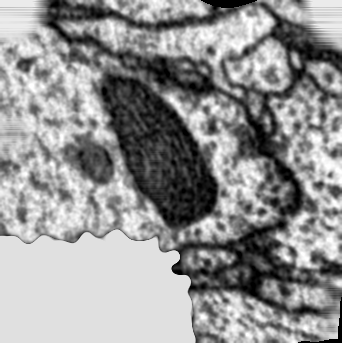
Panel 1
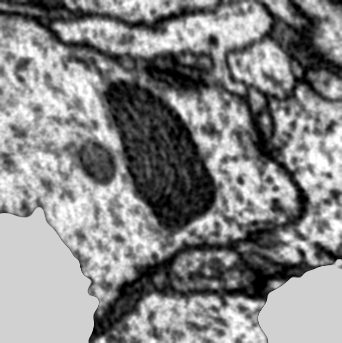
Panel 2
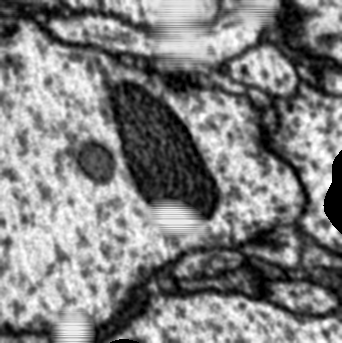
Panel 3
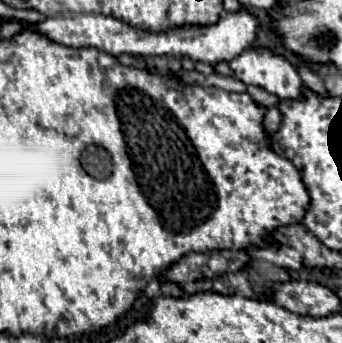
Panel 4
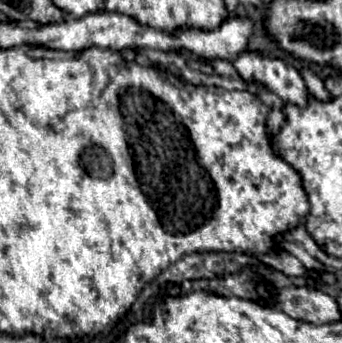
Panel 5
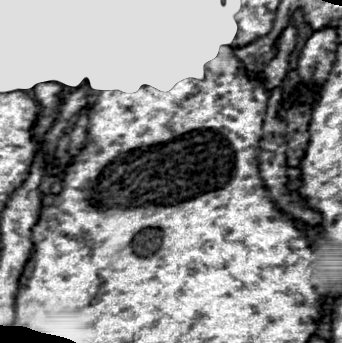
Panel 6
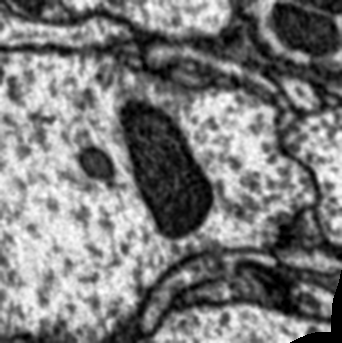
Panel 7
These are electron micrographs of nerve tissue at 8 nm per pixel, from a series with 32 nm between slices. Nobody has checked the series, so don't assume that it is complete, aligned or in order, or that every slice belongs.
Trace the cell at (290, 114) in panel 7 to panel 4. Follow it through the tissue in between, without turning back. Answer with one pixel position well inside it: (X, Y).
(272, 121)

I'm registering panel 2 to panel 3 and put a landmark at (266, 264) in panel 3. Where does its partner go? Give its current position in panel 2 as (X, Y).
(269, 264)

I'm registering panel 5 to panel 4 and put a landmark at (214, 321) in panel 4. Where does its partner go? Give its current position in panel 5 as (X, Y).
(209, 317)

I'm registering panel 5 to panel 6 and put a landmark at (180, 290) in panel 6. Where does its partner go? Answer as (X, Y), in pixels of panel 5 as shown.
(53, 205)

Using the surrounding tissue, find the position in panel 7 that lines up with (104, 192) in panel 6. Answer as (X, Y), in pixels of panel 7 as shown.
(135, 113)

